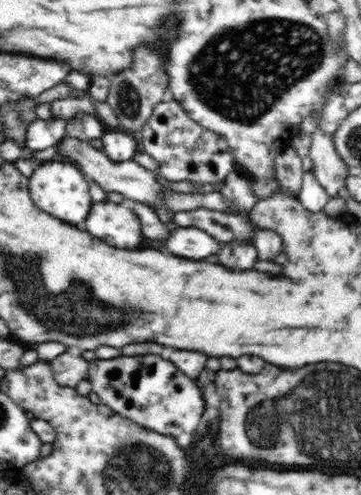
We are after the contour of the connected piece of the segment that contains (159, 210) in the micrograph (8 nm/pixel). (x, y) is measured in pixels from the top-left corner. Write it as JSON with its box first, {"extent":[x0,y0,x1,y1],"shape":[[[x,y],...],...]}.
{"extent":[57,139,173,222],"shape":[[[62,139],[57,144],[57,155],[69,156],[76,161],[77,168],[85,174],[85,177],[89,180],[93,179],[97,182],[105,192],[116,191],[121,193],[125,199],[131,199],[135,202],[141,202],[147,204],[150,207],[156,209],[156,213],[161,218],[162,222],[169,222],[173,219],[173,213],[165,208],[163,202],[163,193],[170,189],[167,180],[163,179],[159,172],[151,171],[135,162],[133,159],[125,160],[122,162],[111,161],[102,150],[94,148],[87,141],[79,139]]]}

